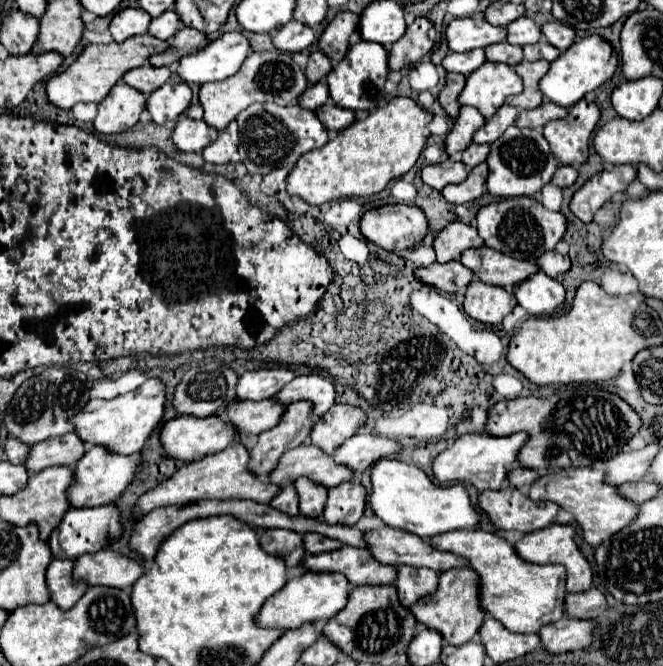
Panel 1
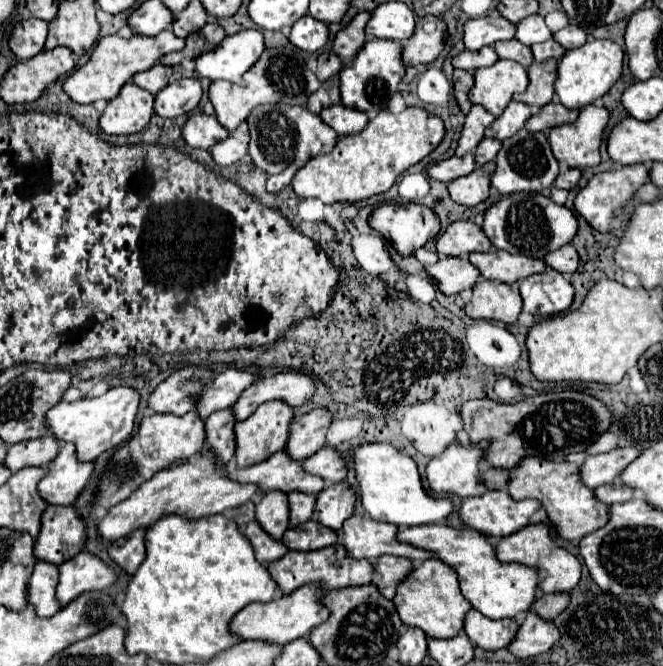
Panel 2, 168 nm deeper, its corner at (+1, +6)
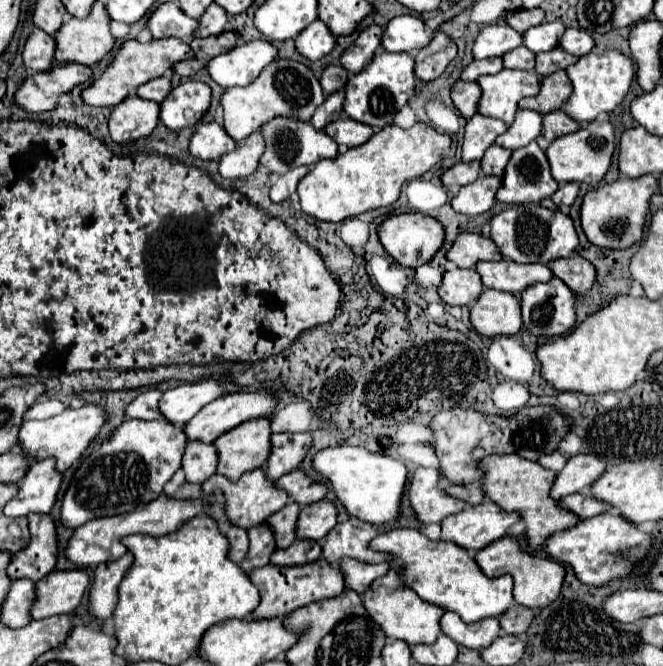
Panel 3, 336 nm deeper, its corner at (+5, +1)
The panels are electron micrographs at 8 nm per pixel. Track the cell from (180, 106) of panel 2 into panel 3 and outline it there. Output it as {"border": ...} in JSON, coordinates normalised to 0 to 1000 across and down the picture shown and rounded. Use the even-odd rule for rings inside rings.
{"border":[[[282,122],[258,134],[252,149],[243,155],[240,179],[252,194],[270,197],[276,191],[288,191],[315,164],[318,134],[303,122]]]}

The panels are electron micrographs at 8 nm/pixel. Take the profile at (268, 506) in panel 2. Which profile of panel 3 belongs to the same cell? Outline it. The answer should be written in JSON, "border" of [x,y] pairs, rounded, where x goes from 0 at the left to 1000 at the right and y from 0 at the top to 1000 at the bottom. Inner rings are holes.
{"border":[[[403,785],[376,791],[373,803],[376,803],[379,821],[376,821],[373,839],[367,839],[367,845],[363,845],[367,857],[379,857],[385,851],[403,848],[409,830],[415,827],[415,803],[412,803],[409,791],[403,791]]]}

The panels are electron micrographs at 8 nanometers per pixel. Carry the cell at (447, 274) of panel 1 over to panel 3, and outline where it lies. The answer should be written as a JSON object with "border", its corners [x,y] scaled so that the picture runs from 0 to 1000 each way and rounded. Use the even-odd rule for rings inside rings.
{"border":[[[683,401],[668,410],[662,446],[674,458],[710,458],[729,437],[725,416],[716,404]]]}

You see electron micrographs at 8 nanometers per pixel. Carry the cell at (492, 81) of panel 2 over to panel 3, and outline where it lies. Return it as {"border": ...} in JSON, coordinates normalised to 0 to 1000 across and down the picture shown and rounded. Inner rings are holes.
{"border":[[[759,104],[747,113],[722,116],[719,125],[725,131],[719,167],[756,179],[762,188],[774,185],[783,149],[801,146],[813,137],[813,113],[804,107]]]}

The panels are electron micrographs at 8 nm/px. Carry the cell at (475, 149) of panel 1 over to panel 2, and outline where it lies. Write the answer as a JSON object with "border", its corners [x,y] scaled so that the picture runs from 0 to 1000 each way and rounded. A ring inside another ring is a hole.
{"border":[[[729,210],[722,219],[719,219],[719,225],[716,225],[716,240],[719,240],[719,246],[735,246],[735,243],[741,243],[741,240],[747,240],[747,234],[750,234],[750,228],[756,225],[756,213],[753,210]]]}

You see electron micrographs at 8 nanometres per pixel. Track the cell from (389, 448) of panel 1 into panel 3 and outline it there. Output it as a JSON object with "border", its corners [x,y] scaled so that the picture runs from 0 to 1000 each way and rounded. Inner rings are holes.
{"border":[[[445,704],[445,707],[433,710],[433,713],[427,713],[418,722],[418,731],[430,734],[451,758],[484,752],[493,743],[493,728],[487,722],[463,716],[454,704]]]}

